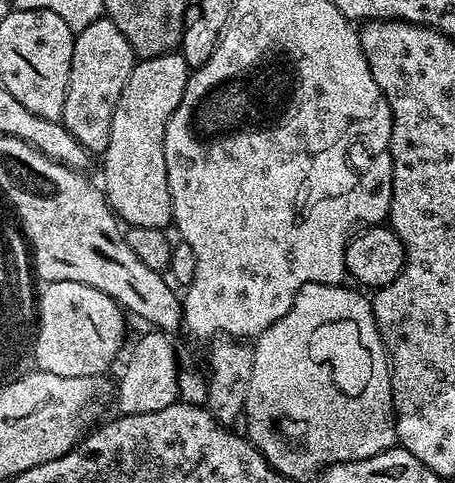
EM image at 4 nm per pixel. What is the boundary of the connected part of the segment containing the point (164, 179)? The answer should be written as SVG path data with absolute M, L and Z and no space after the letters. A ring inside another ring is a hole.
M180 52L143 58L135 61L132 76L128 76L128 84L124 84L124 92L120 92L116 112L112 112L112 136L108 136L108 148L105 154L101 155L100 162L102 178L106 181L106 186L104 185L106 200L110 203L110 209L127 227L139 226L161 230L171 225L168 168L164 164L164 128L184 96L190 72L191 67L187 66Z

